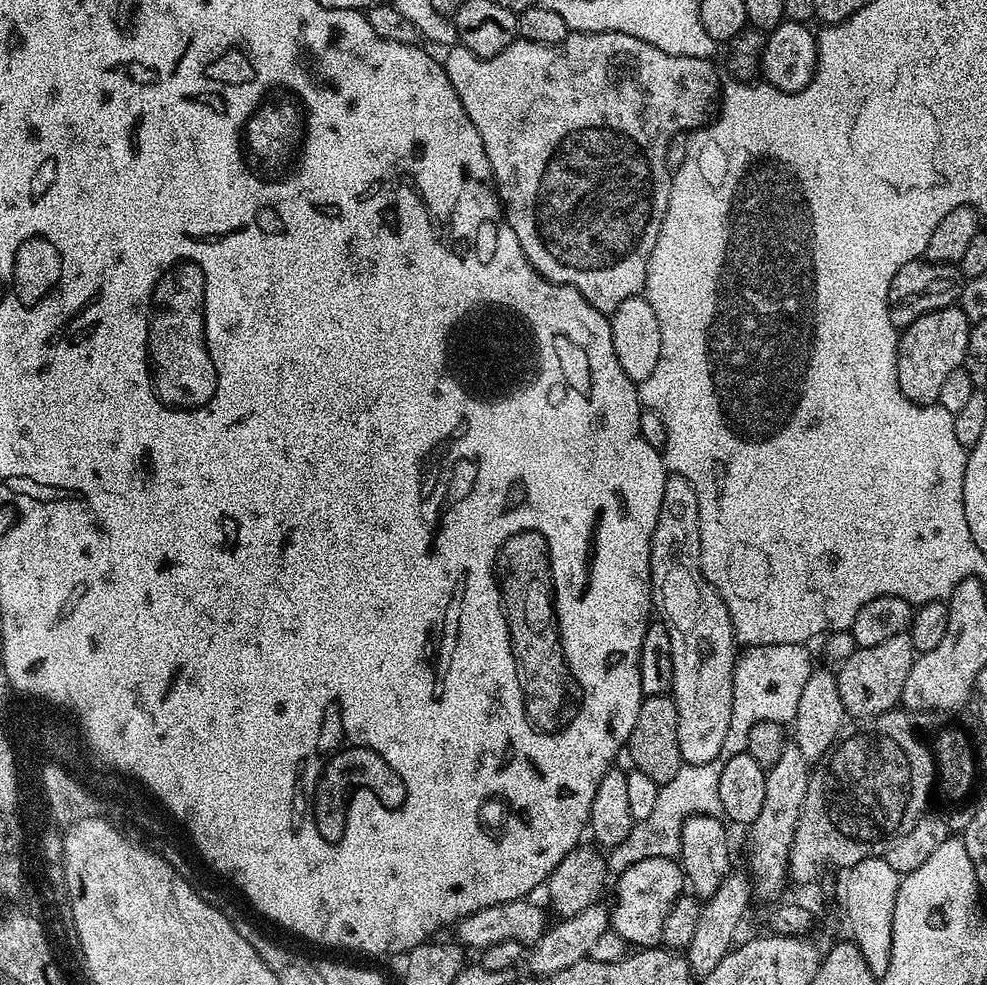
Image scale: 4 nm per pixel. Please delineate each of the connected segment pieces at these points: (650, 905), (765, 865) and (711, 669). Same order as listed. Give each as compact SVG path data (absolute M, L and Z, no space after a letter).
M670 856L646 858L643 862L634 862L634 866L619 873L615 880L616 901L610 904L611 931L637 949L657 947L666 914L670 914L670 906L674 906L686 888L683 868Z
M795 746L784 749L782 758L767 769L766 798L762 801L762 811L747 829L748 832L748 868L747 875L752 882L752 891L764 902L772 902L776 895L789 883L788 855L794 842L800 811L806 798L806 786L810 775L810 761L802 758L802 750Z
M670 474L666 478L662 510L652 535L652 603L659 610L659 619L670 634L670 654L674 662L674 678L670 695L678 710L678 750L685 764L701 764L721 759L722 742L730 730L730 706L734 706L734 666L738 655L738 641L732 632L726 602L700 573L700 523L698 522L698 494L686 478Z

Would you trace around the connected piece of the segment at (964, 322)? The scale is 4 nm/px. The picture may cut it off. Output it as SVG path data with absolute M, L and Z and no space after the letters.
M941 306L922 314L916 320L908 320L898 336L896 369L898 386L906 398L915 404L935 404L946 377L963 365L968 356L968 330L970 321L959 306Z

